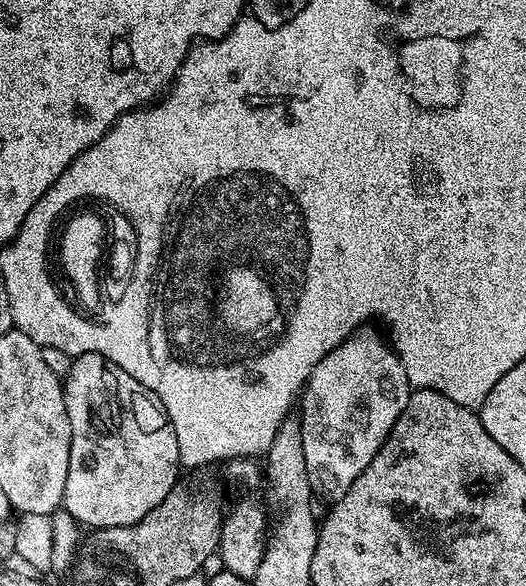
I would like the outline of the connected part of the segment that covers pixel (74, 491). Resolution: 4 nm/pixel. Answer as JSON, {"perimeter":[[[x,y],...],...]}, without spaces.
{"perimeter":[[[86,352],[85,354],[75,355],[70,364],[69,372],[62,378],[62,381],[64,384],[66,412],[70,416],[70,432],[72,433],[72,439],[70,440],[70,468],[68,469],[68,479],[64,489],[63,509],[75,522],[80,523],[81,527],[95,528],[97,530],[129,526],[138,520],[142,520],[142,516],[146,516],[146,512],[154,512],[154,508],[158,508],[158,504],[162,504],[162,500],[166,500],[169,492],[178,485],[179,478],[176,477],[179,476],[180,470],[182,471],[180,453],[178,452],[178,436],[174,436],[174,428],[170,424],[168,413],[152,397],[141,379],[130,376],[128,370],[118,368],[118,364],[114,364],[101,354]]]}

